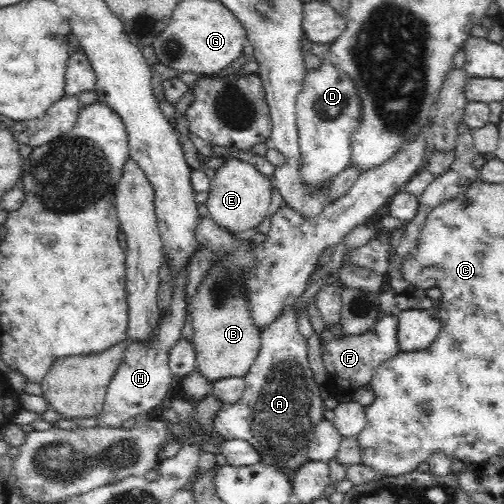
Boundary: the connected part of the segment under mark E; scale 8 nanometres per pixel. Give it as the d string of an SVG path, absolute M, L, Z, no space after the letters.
M238 157L225 158L223 164L215 170L209 182L209 215L222 228L236 234L249 235L268 217L268 206L273 191L277 189L273 176L265 175L254 165Z

